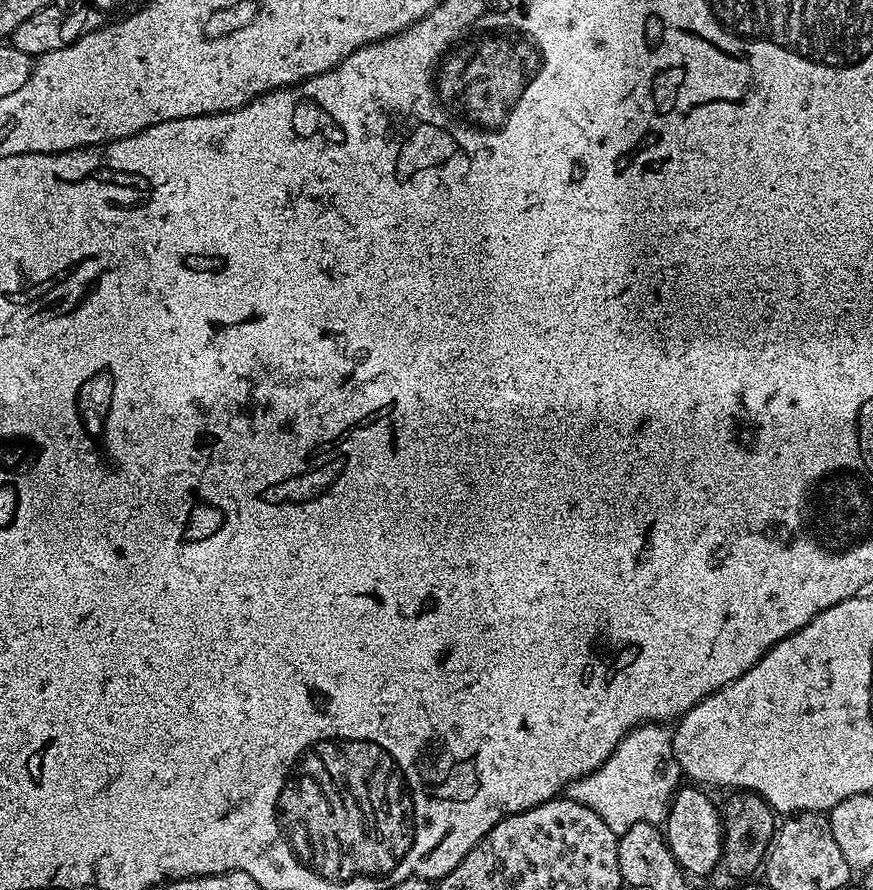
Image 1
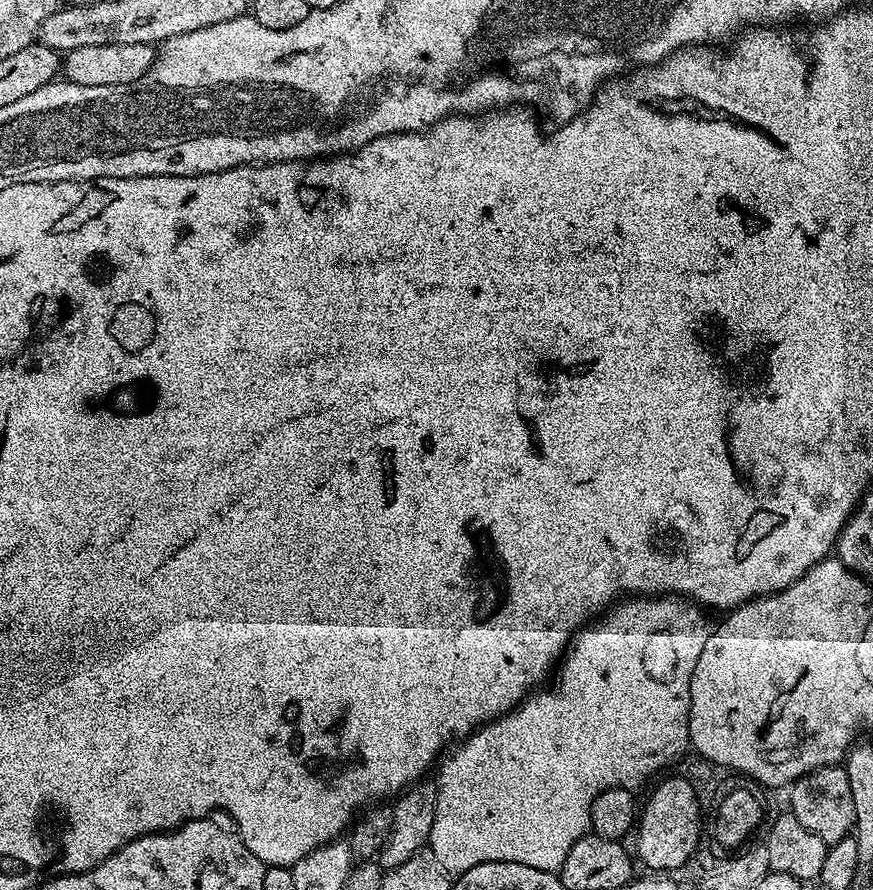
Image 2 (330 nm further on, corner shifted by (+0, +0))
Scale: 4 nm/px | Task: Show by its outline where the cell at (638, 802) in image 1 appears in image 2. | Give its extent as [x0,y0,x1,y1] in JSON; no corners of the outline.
[428,594,710,874]

